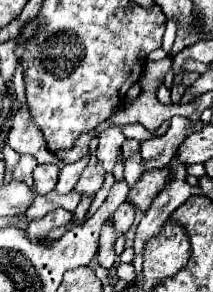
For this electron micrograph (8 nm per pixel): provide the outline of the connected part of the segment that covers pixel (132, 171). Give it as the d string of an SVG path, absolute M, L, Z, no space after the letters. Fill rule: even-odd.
M132 153L124 161L124 179L132 187L132 183L136 183L140 177L142 177L142 157L140 153Z

